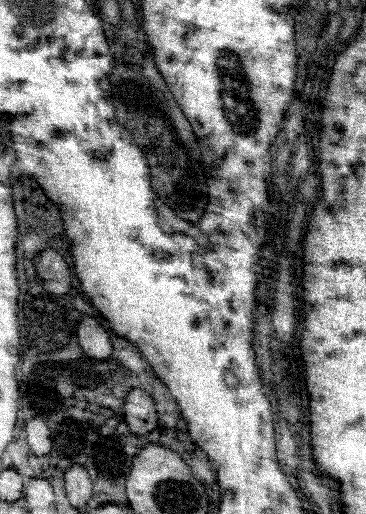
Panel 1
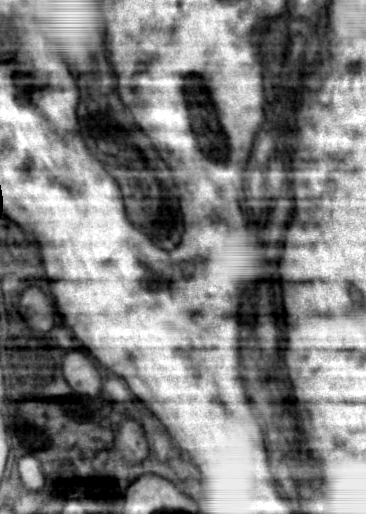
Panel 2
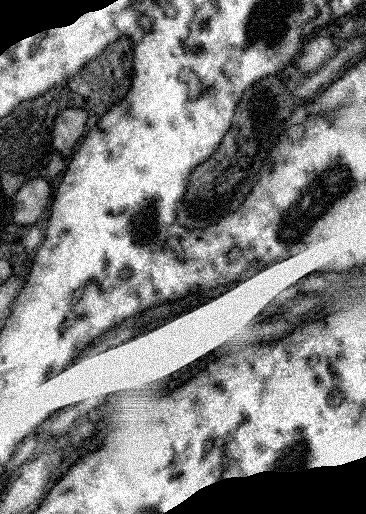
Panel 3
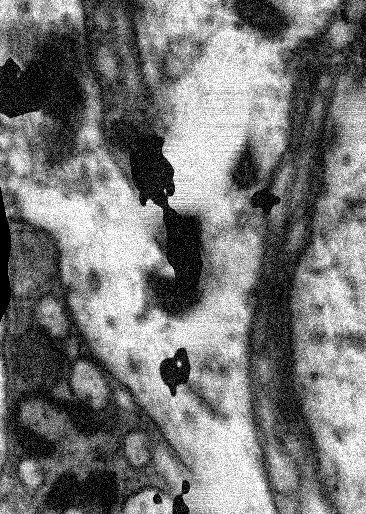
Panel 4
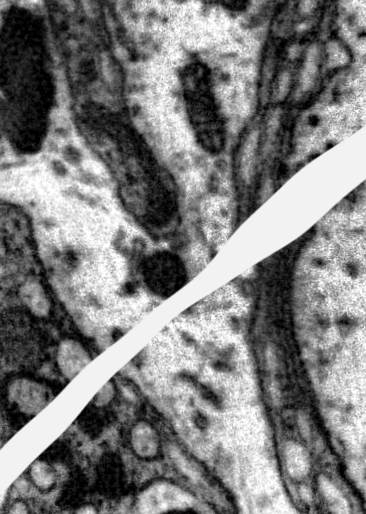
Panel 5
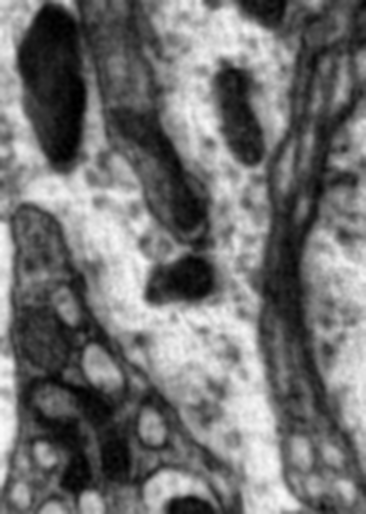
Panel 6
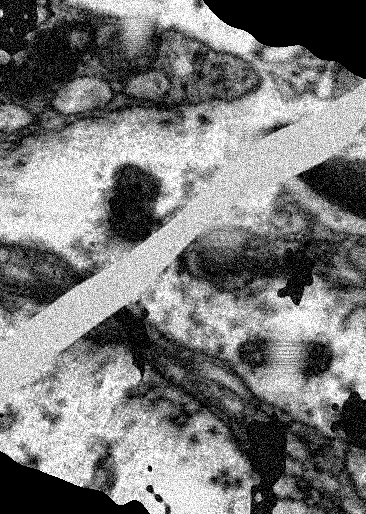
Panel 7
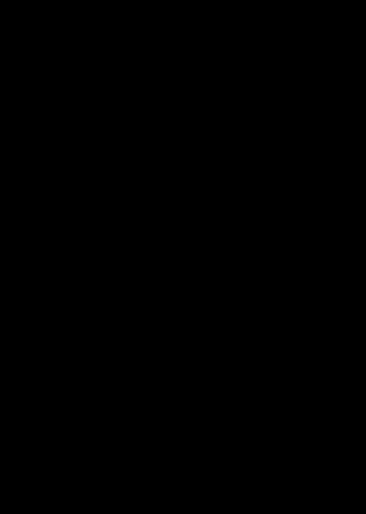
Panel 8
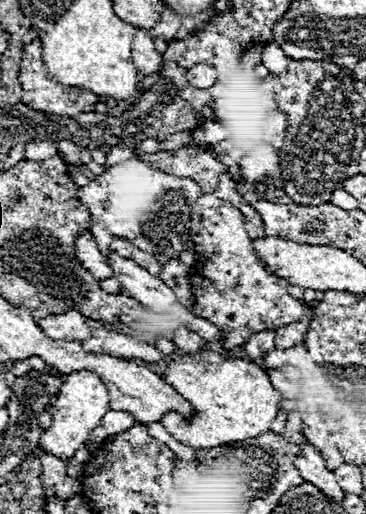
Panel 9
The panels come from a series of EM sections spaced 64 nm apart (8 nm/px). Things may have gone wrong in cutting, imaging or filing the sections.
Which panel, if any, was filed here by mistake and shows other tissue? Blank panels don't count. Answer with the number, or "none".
9

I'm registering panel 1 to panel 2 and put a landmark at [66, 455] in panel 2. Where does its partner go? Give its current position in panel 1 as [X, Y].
[75, 419]

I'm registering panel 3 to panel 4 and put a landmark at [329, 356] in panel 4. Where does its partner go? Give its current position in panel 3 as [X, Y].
[186, 424]

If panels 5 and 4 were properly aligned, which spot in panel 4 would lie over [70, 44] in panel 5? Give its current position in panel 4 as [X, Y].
[104, 61]

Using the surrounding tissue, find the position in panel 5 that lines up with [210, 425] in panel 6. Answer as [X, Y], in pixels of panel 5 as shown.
[208, 439]

